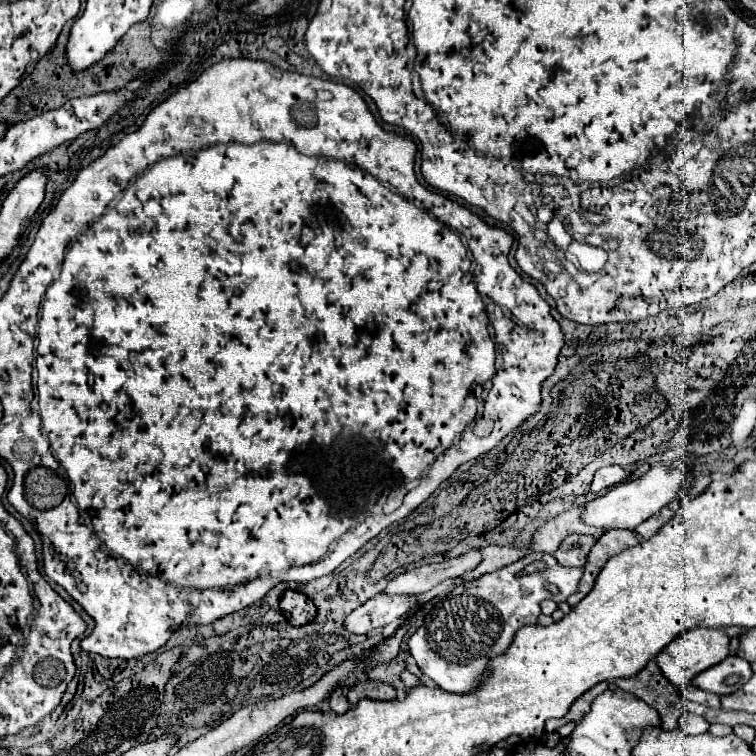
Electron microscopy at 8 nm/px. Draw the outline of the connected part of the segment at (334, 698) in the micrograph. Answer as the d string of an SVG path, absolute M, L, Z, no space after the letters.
M336 689L336 691L328 697L328 705L330 705L330 709L332 709L336 715L342 715L342 713L346 713L346 711L350 709L350 705L348 705L348 701L346 701L346 695L344 695L340 689Z

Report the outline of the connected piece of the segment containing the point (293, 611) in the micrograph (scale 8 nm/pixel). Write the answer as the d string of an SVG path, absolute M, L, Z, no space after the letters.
M286 591L280 599L280 609L282 615L288 619L288 623L294 627L302 627L316 617L314 603L298 591Z

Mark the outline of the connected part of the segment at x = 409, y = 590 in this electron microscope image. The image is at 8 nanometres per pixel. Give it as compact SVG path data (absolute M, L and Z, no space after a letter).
M468 551L462 557L448 559L434 565L422 565L412 571L400 573L388 581L384 593L386 595L412 595L418 597L430 591L444 579L454 579L468 569L474 569L480 563L480 551Z

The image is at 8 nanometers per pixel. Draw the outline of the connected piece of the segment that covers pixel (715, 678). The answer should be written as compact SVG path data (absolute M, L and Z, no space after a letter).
M730 655L730 657L726 657L726 661L698 673L692 679L692 685L702 691L716 693L722 697L722 695L730 695L730 693L742 689L750 677L752 677L752 669L750 669L748 661L744 661L736 655Z

